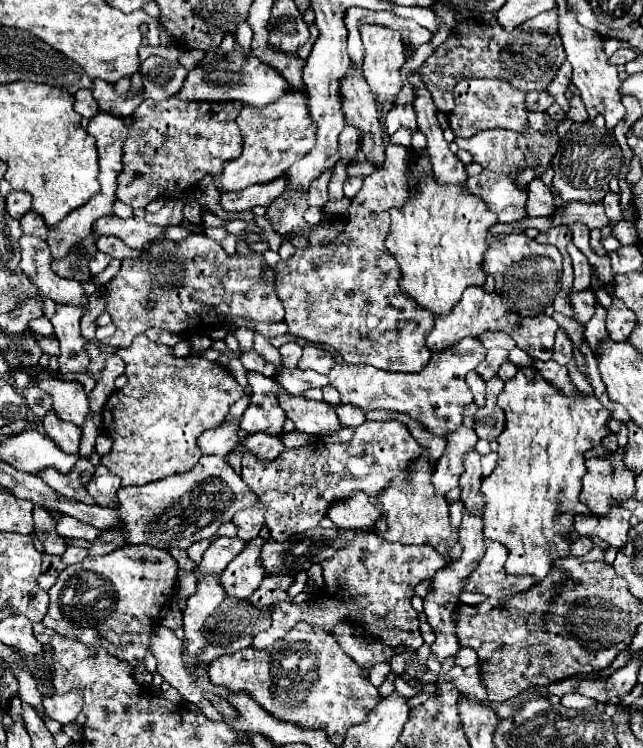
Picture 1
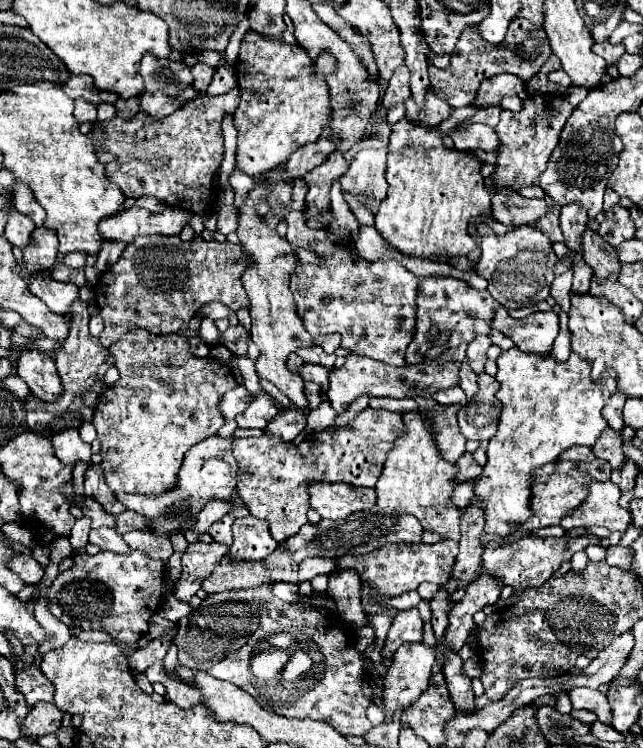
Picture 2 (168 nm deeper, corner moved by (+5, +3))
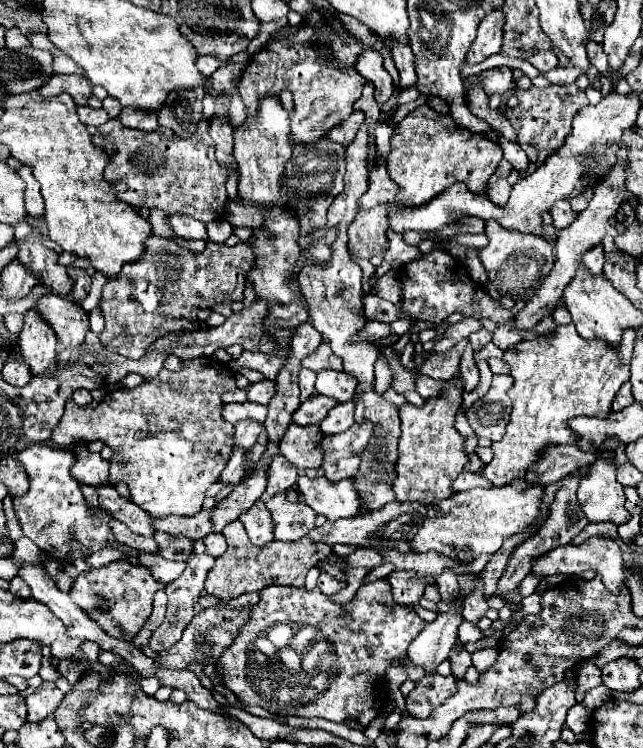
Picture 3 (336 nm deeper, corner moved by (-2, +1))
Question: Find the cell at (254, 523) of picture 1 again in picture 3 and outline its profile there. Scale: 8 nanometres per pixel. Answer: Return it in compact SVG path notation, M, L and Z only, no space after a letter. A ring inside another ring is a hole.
M211 533L205 537L205 545L207 545L207 553L219 557L225 549L227 549L227 541L223 539L223 533Z

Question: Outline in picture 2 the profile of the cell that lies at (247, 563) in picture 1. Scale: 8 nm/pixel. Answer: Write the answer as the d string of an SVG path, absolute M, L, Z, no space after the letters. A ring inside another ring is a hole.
M242 517L234 521L232 525L234 533L234 543L230 547L230 557L236 561L246 561L246 559L264 559L276 549L276 541L272 539L266 521L256 519L256 517Z

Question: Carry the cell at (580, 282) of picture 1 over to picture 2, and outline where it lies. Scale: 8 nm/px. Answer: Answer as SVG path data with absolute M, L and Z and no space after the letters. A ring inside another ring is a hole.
M578 203L562 207L560 227L568 241L568 247L572 247L574 251L580 253L582 243L578 243L578 241L580 241L580 235L586 231L586 213L582 213L582 209L578 209Z

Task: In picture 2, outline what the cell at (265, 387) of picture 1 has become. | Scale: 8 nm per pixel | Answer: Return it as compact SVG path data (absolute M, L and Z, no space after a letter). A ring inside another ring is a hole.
M262 389L258 395L254 395L254 401L246 407L244 413L240 413L240 417L236 419L238 427L242 429L266 429L268 421L278 413L274 399Z

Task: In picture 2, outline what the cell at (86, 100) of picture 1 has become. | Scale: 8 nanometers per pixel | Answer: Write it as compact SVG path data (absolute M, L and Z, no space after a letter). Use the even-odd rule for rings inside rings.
M78 99L74 115L80 123L94 123L96 121L96 107L84 99Z

